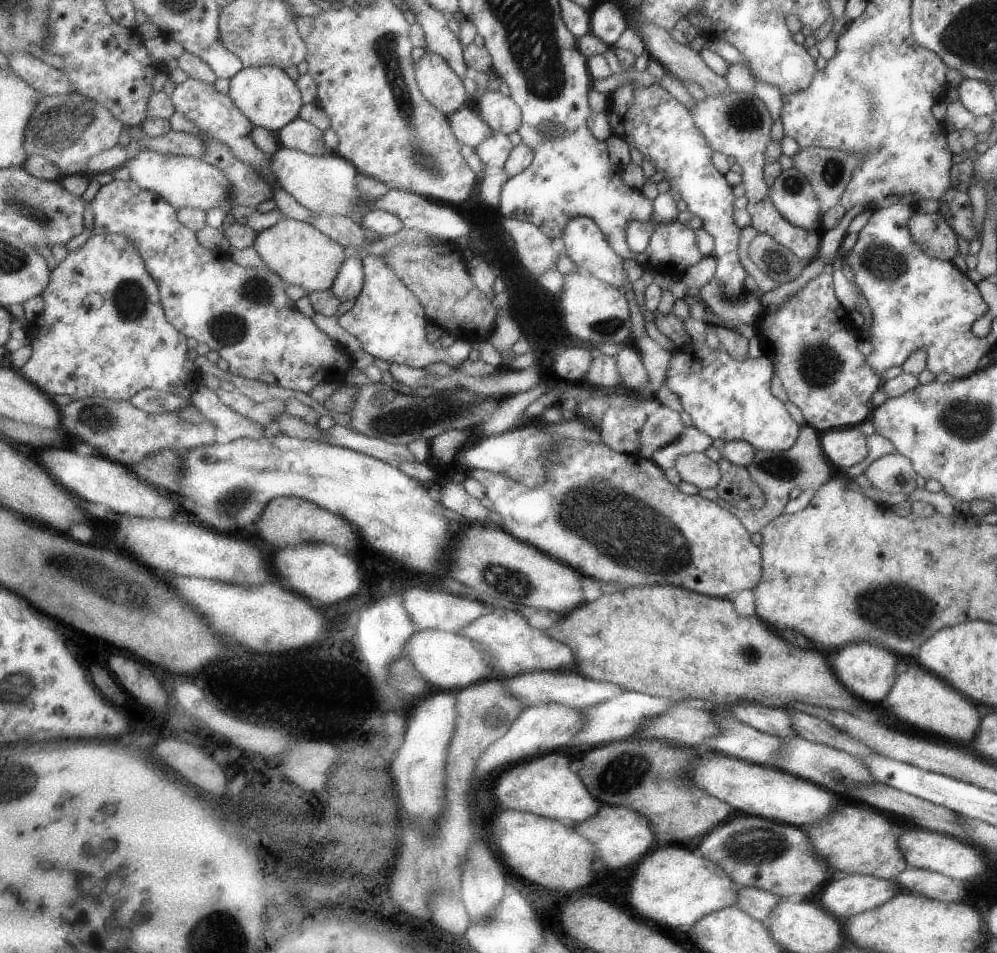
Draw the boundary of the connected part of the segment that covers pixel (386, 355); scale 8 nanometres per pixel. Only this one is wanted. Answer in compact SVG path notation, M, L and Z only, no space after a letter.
M367 255L363 258L365 270L364 290L350 311L339 317L339 324L361 340L364 351L377 359L423 369L437 362L445 362L452 368L461 366L471 354L470 341L458 338L451 347L435 348L427 340L428 319L421 300L403 284L395 270L383 260L383 256Z

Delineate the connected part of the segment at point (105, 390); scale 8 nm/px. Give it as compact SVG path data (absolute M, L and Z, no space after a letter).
M107 234L97 235L81 248L69 252L69 256L63 262L57 262L56 267L51 271L50 284L42 295L46 301L46 308L35 318L37 330L33 330L32 357L22 366L21 374L35 386L47 392L52 398L57 395L69 396L71 400L83 400L89 398L112 399L115 401L132 401L137 393L146 389L156 389L170 394L177 394L183 398L191 398L197 391L197 386L201 384L200 371L195 366L195 362L189 356L189 346L187 346L188 337L181 334L172 322L169 322L163 306L161 306L160 284L149 274L143 256L139 254L137 242L127 238L125 234Z

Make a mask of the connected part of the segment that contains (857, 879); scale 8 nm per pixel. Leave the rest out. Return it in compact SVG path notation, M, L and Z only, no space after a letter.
M860 874L831 880L822 889L818 904L840 921L879 906L900 891L893 881Z

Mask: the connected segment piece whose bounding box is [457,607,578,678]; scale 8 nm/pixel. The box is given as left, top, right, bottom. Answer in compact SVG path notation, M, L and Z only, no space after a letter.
M497 608L458 630L460 635L489 647L499 672L505 678L535 671L577 671L572 647L551 638L543 629L534 627L521 613Z

